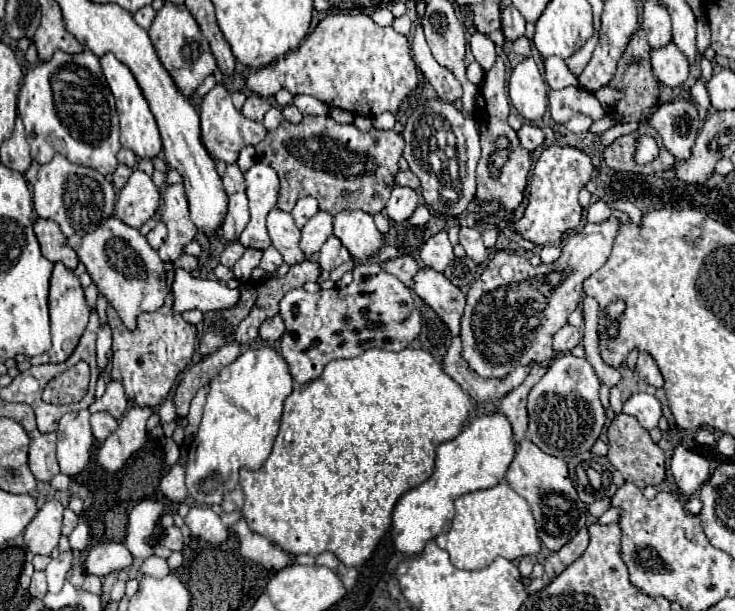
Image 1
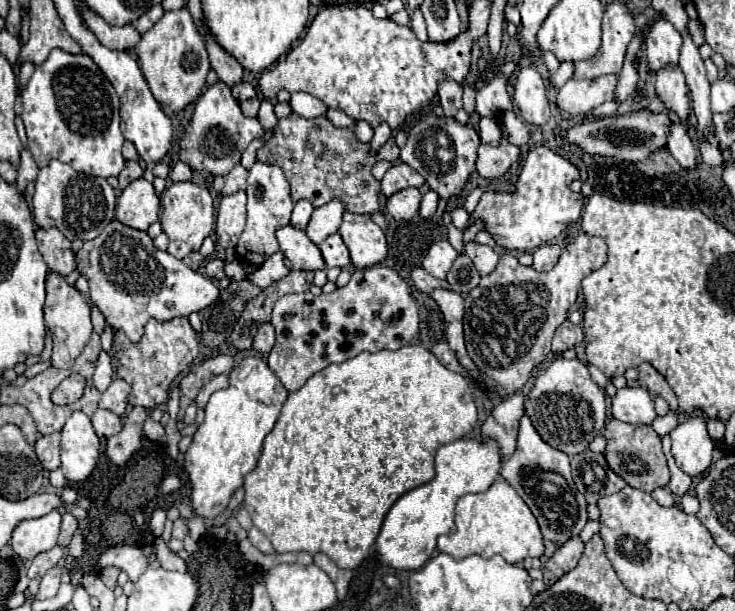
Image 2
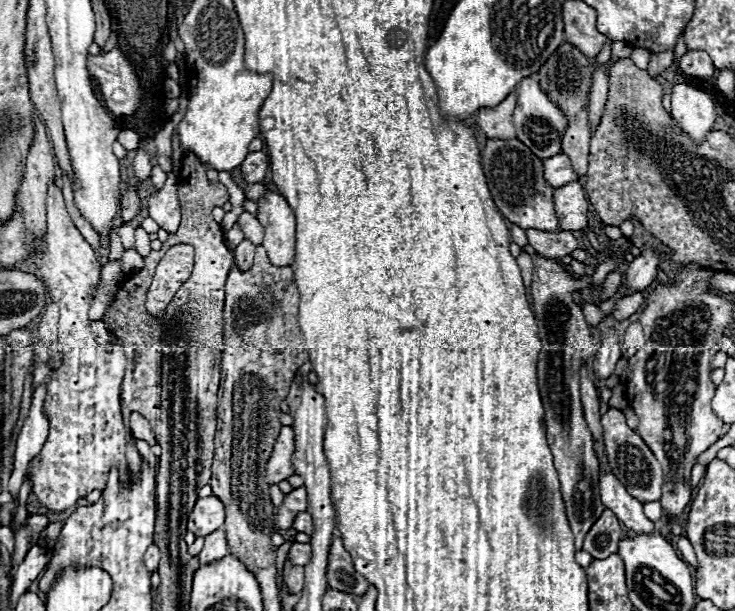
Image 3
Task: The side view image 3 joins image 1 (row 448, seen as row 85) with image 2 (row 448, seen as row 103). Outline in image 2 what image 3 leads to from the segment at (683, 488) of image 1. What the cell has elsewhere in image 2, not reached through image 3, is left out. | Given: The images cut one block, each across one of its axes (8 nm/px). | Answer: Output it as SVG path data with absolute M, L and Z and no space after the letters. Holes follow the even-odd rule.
M690 416L680 422L672 432L672 456L682 472L690 478L700 476L712 464L714 442L706 432L706 422L702 416Z

